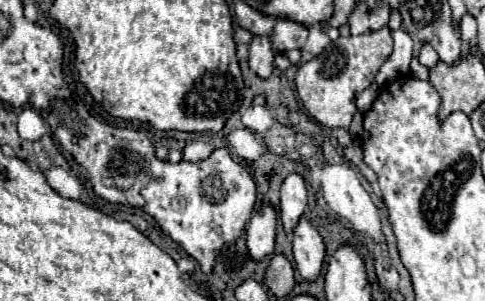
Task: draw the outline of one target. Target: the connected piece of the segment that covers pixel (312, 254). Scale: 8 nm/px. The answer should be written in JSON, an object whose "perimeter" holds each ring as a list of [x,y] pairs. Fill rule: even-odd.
{"perimeter":[[[301,218],[293,232],[293,258],[303,280],[313,282],[321,274],[325,244],[307,218]]]}

